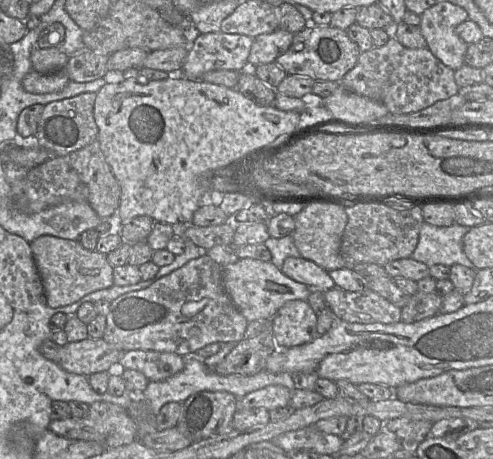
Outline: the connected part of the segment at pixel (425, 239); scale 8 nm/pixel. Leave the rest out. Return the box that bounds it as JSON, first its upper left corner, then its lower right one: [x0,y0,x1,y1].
[410,222,475,269]

